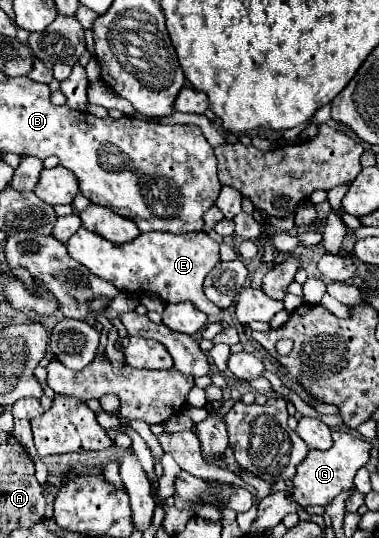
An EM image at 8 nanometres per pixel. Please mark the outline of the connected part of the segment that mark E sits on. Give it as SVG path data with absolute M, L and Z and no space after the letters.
M81 227L67 241L67 249L75 261L85 265L93 275L113 283L119 291L153 293L165 303L189 301L205 315L223 319L223 311L203 295L203 279L219 263L219 243L203 231L187 235L151 231L141 233L137 239L123 245L113 245L111 241Z

